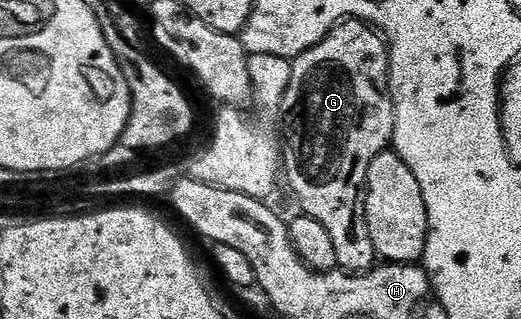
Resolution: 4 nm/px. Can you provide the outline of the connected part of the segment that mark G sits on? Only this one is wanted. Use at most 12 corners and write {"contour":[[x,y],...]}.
{"contour":[[345,20],[293,62],[283,178],[338,267],[378,261],[365,177],[393,145],[389,47]]}

